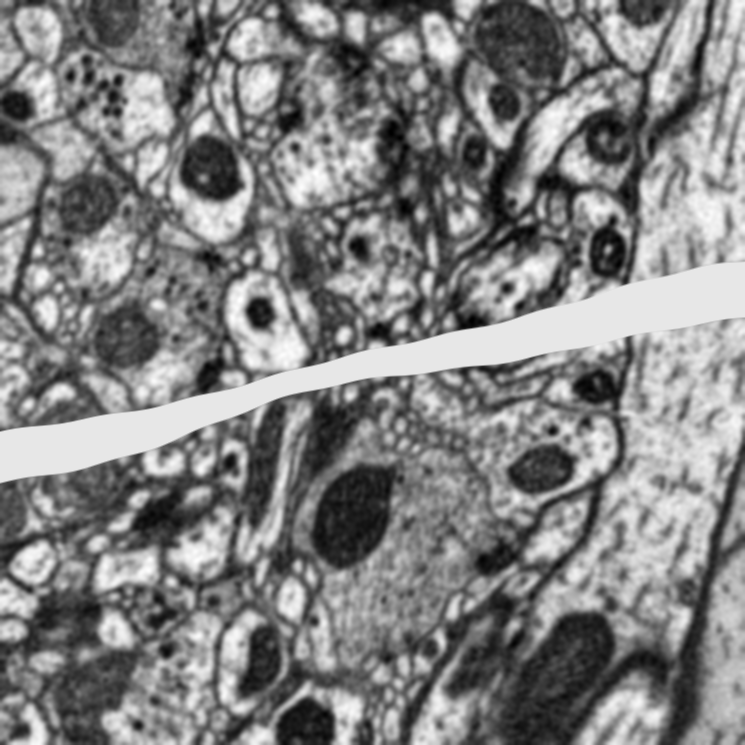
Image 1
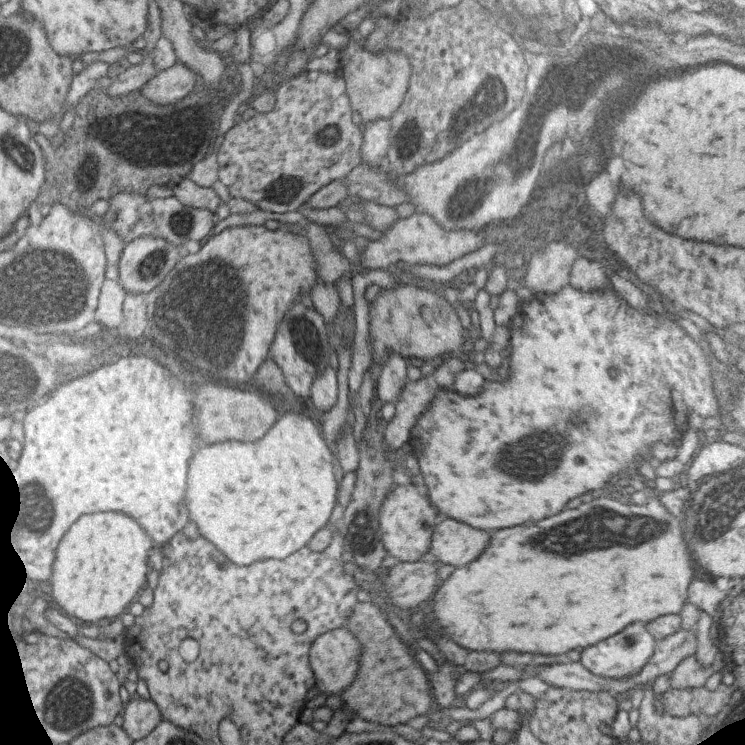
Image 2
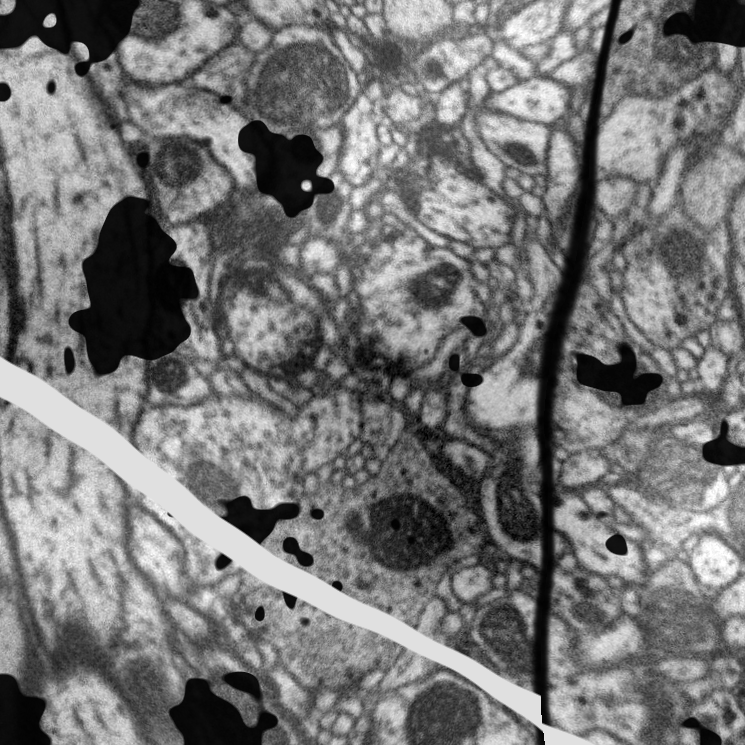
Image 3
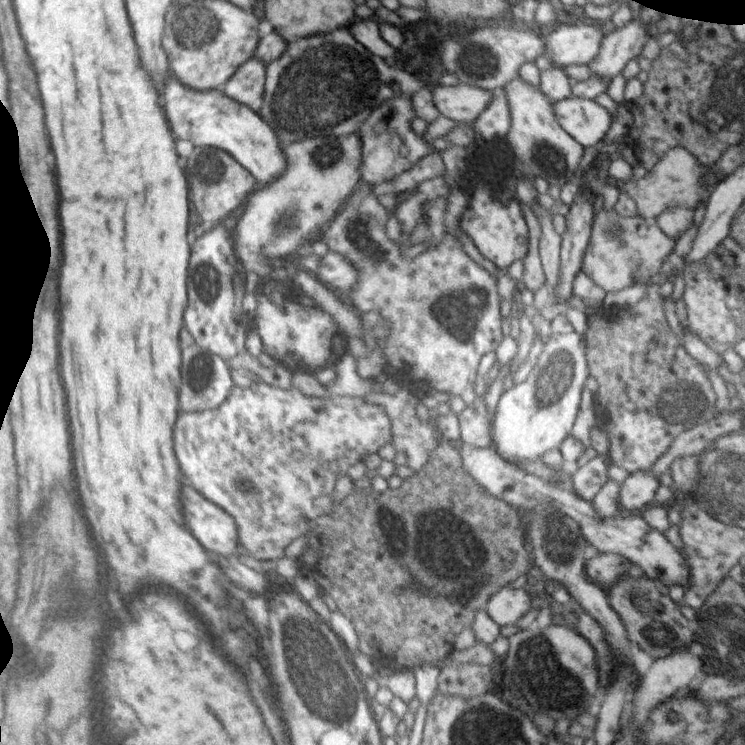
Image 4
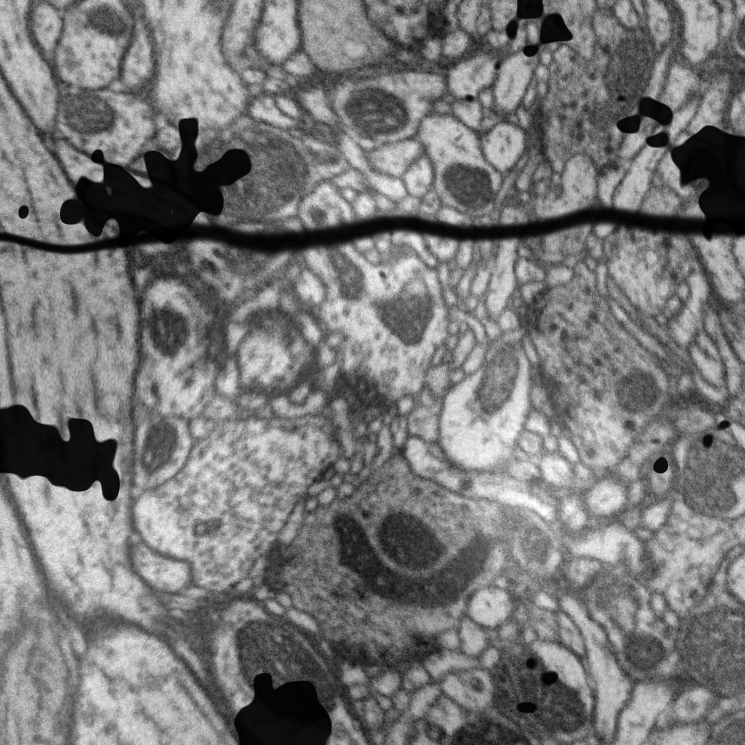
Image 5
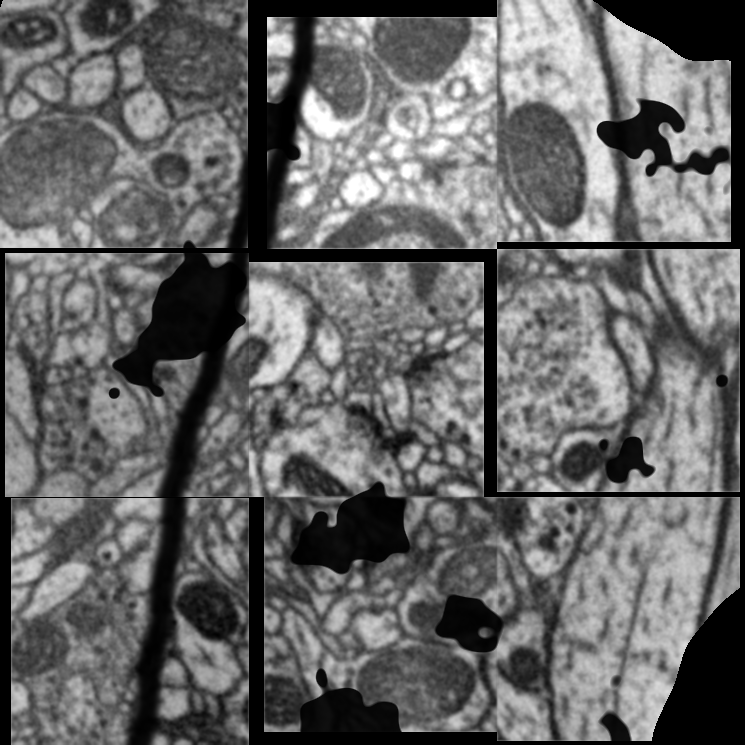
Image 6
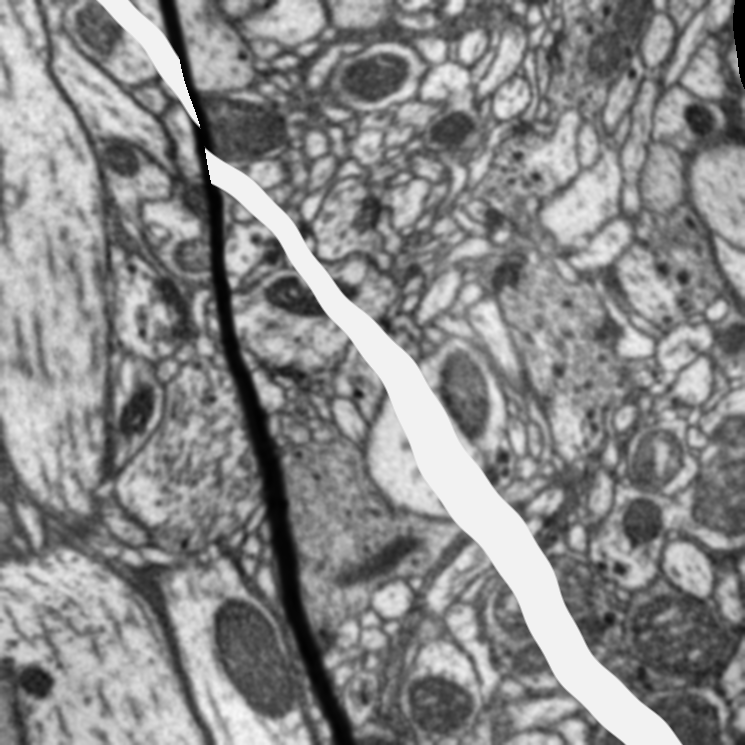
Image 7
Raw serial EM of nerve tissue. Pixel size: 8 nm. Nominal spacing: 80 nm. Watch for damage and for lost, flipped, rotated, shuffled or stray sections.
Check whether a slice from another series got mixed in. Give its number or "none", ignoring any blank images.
2

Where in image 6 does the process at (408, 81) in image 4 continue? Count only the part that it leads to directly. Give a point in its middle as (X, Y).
(412, 681)

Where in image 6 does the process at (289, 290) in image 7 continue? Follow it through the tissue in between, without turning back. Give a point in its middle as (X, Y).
(331, 475)

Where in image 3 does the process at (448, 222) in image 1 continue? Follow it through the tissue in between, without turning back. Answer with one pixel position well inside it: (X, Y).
(319, 255)

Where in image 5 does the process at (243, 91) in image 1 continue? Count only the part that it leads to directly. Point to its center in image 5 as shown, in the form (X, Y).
(463, 179)

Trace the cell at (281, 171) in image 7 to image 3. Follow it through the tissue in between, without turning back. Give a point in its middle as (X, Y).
(360, 145)

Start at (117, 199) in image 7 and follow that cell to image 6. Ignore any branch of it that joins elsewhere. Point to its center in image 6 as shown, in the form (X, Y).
(518, 644)

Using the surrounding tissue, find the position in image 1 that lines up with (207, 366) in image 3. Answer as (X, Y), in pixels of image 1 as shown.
(564, 370)

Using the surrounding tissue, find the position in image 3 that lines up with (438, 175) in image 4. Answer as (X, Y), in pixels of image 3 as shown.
(397, 170)

